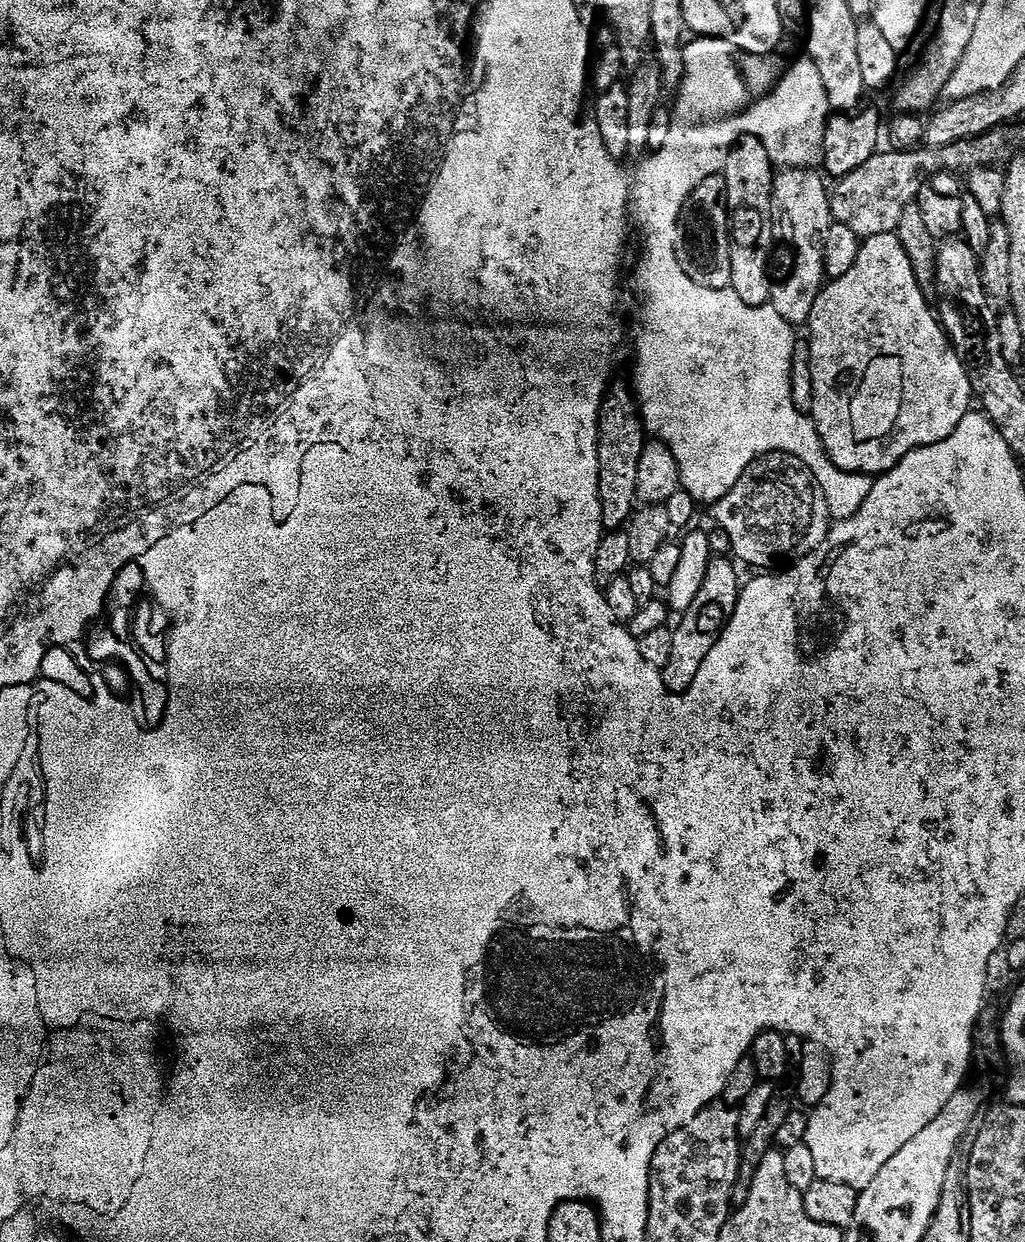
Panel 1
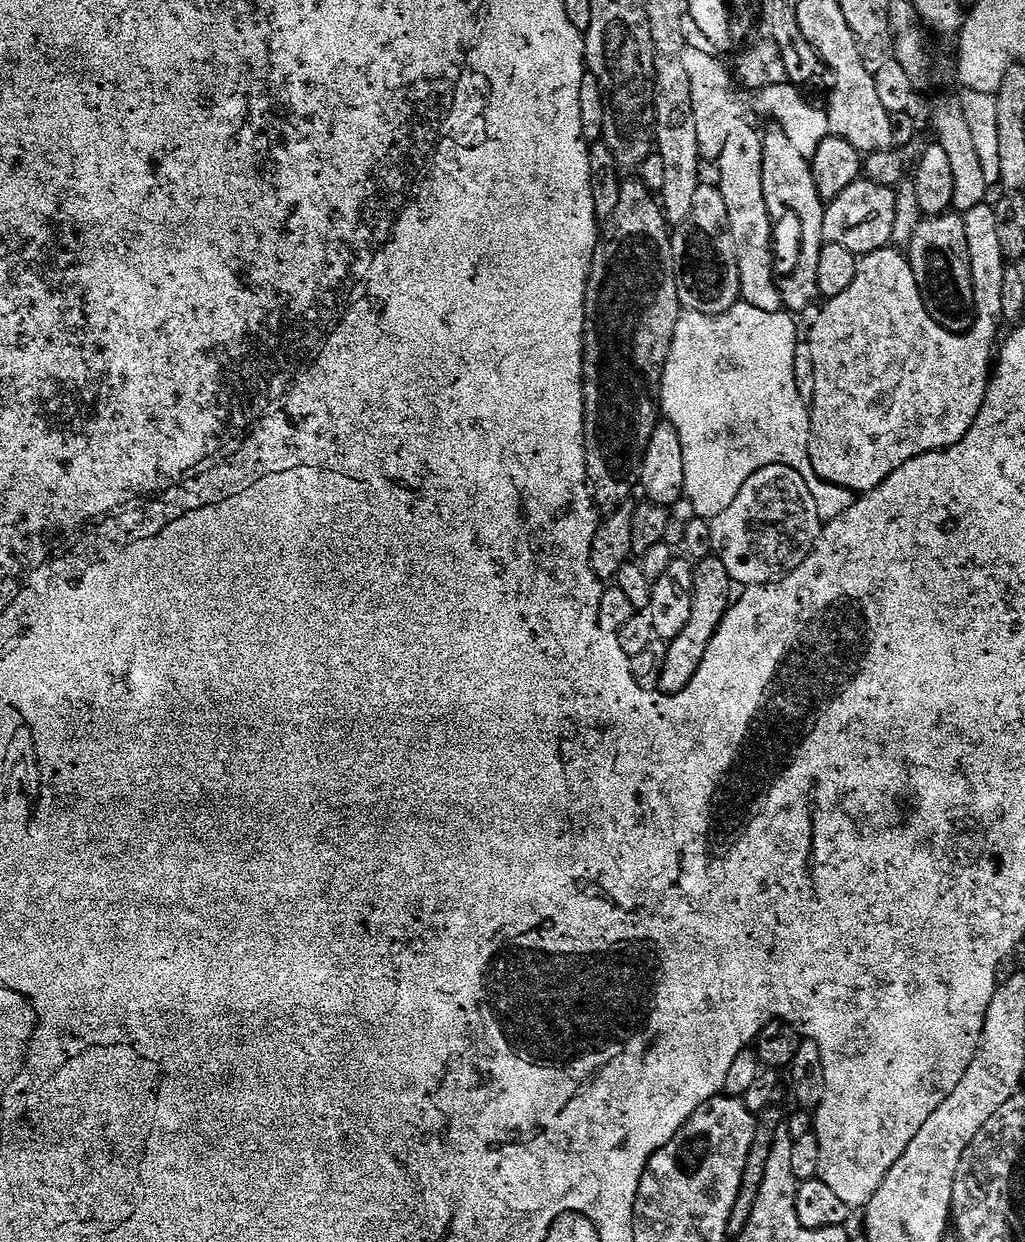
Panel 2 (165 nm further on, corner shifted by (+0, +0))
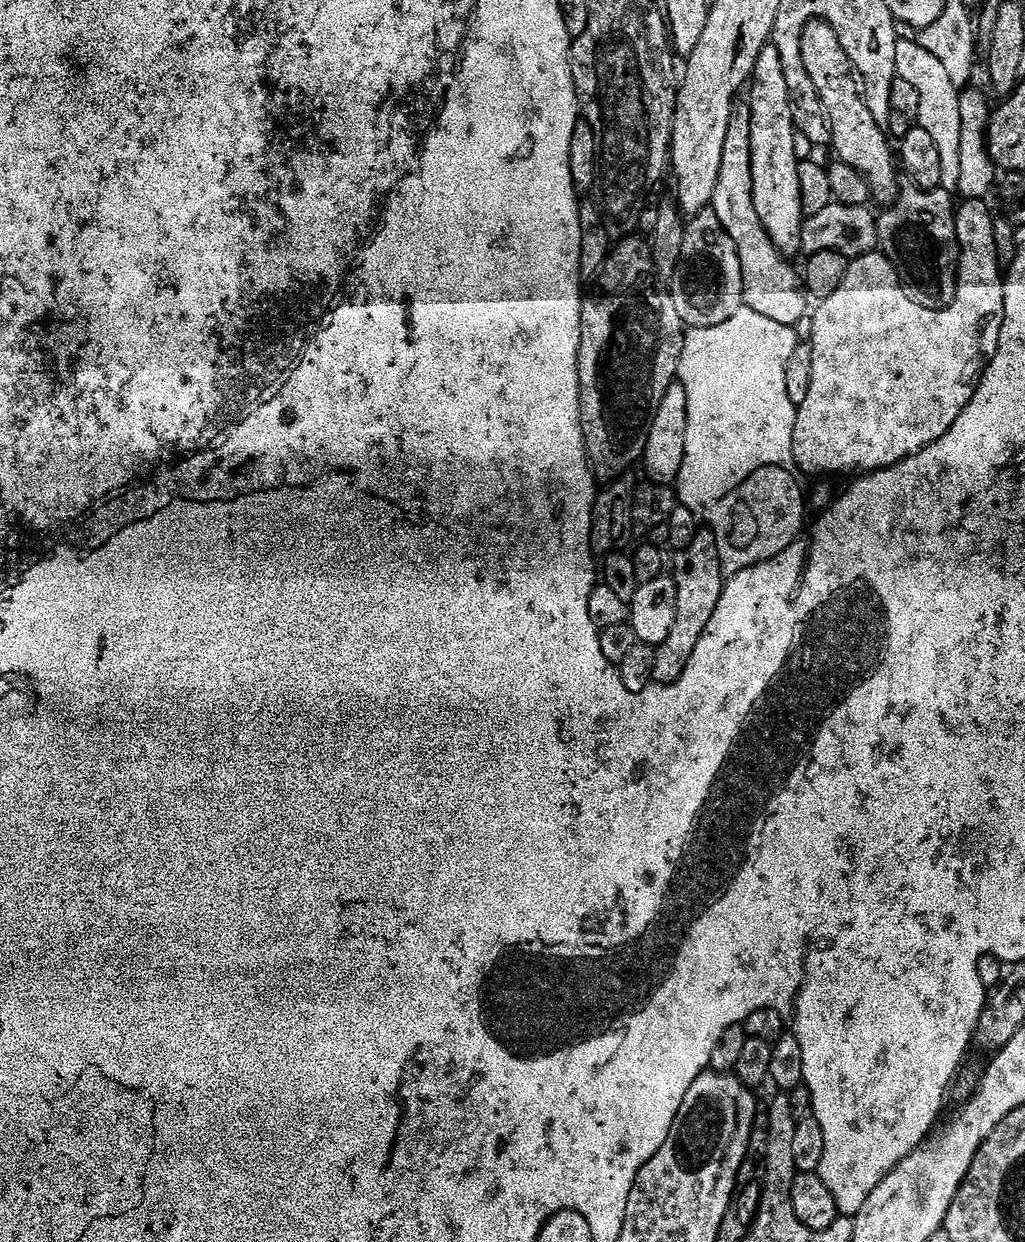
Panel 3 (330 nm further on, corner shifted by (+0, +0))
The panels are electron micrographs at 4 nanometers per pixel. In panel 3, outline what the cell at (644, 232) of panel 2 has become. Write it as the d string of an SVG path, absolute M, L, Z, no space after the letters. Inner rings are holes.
M629 234L615 241L614 247L609 252L606 262L594 283L591 285L592 293L583 297L582 306L582 326L580 327L580 349L578 350L578 378L580 379L580 421L582 422L582 434L584 444L588 447L588 462L592 466L592 471L600 482L611 482L619 480L621 476L627 476L633 471L632 467L639 465L644 459L646 450L646 438L648 437L648 427L658 410L658 402L662 402L662 394L671 384L677 383L680 370L680 359L684 349L684 337L686 329L682 318L678 318L676 300L667 292L667 287L662 286L657 279L655 264L652 261L652 254L647 239L639 240L639 235Z

